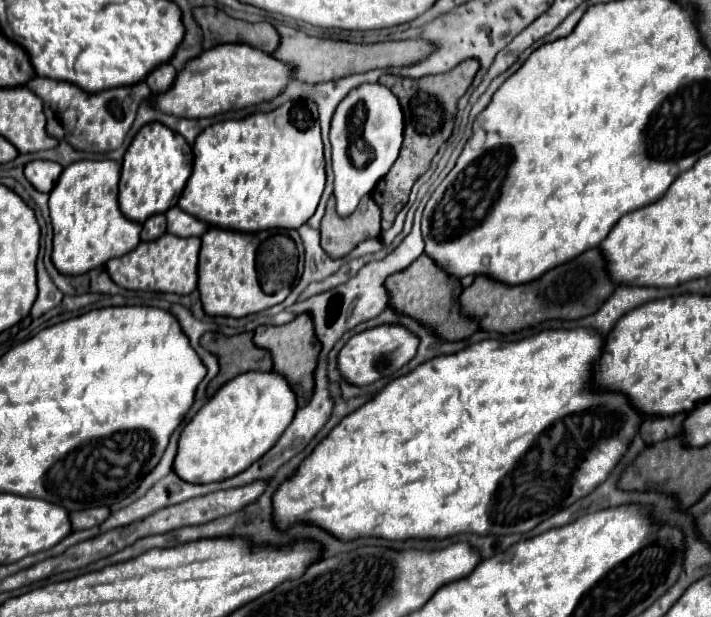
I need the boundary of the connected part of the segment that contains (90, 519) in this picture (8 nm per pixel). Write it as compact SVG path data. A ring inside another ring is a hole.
M88 508L88 510L80 510L80 512L70 512L72 530L84 530L84 528L102 524L108 518L108 514L110 514L108 508Z

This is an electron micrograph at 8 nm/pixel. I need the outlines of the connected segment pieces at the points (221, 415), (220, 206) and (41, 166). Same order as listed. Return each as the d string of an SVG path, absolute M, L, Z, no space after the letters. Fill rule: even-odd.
M246 372L226 382L184 426L172 472L190 484L232 478L260 460L288 428L296 412L290 384L276 372Z
M288 101L269 113L254 113L238 121L226 120L205 129L192 148L194 170L178 206L210 226L248 234L272 228L298 230L306 224L316 212L326 182L320 124L316 118L306 118L306 126L300 130L294 126L290 112L292 102Z
M34 160L24 168L26 180L38 190L38 192L50 192L56 186L56 180L62 172L62 166L48 160Z

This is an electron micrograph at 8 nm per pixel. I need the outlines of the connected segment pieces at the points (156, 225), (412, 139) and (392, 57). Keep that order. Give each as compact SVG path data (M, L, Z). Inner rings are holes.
M156 214L156 216L148 218L148 220L142 224L142 240L144 240L144 242L156 240L156 238L160 238L162 234L166 234L164 214Z
M466 60L446 74L424 76L420 80L408 80L392 74L380 76L380 84L384 84L396 94L404 114L404 142L402 142L400 156L396 158L396 164L388 170L388 174L372 190L372 198L382 210L382 230L388 230L394 224L396 214L408 202L408 194L414 182L428 170L430 160L434 158L438 148L450 138L454 116L456 116L456 102L470 88L478 72L478 66L480 66L478 60Z
M302 32L294 36L282 36L280 48L274 52L278 60L290 62L296 66L296 78L308 84L320 84L330 80L340 80L350 74L362 74L374 68L388 68L388 66L412 66L420 60L428 58L436 50L434 44L428 40L398 40L398 42L378 42L378 44L352 44L342 40L324 40L312 38Z

